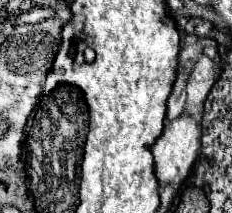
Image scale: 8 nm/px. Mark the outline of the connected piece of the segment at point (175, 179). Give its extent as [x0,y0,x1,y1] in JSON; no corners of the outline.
[152,111,200,185]

